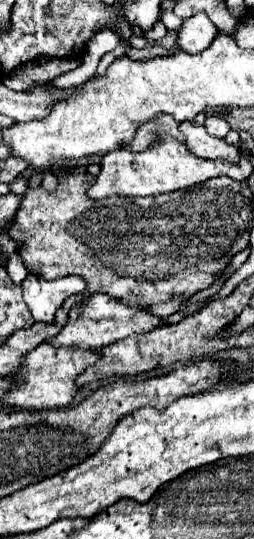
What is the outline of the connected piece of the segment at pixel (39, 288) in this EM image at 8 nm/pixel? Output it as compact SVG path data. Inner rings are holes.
M29 274L23 280L23 298L31 304L31 316L35 322L51 324L57 308L67 296L81 294L85 290L85 280L79 276L65 276L57 280L45 280L41 276Z

